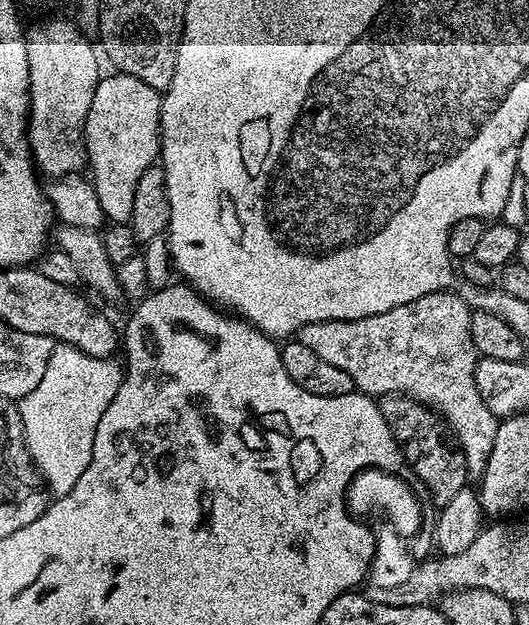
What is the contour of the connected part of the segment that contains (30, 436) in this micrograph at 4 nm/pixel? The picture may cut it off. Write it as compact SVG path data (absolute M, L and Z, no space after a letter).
M57 344L38 387L19 398L26 447L44 478L47 492L57 498L75 489L78 478L92 465L94 431L98 431L102 414L110 407L110 399L118 395L122 383L121 366L114 362L107 357L86 355L72 345Z

